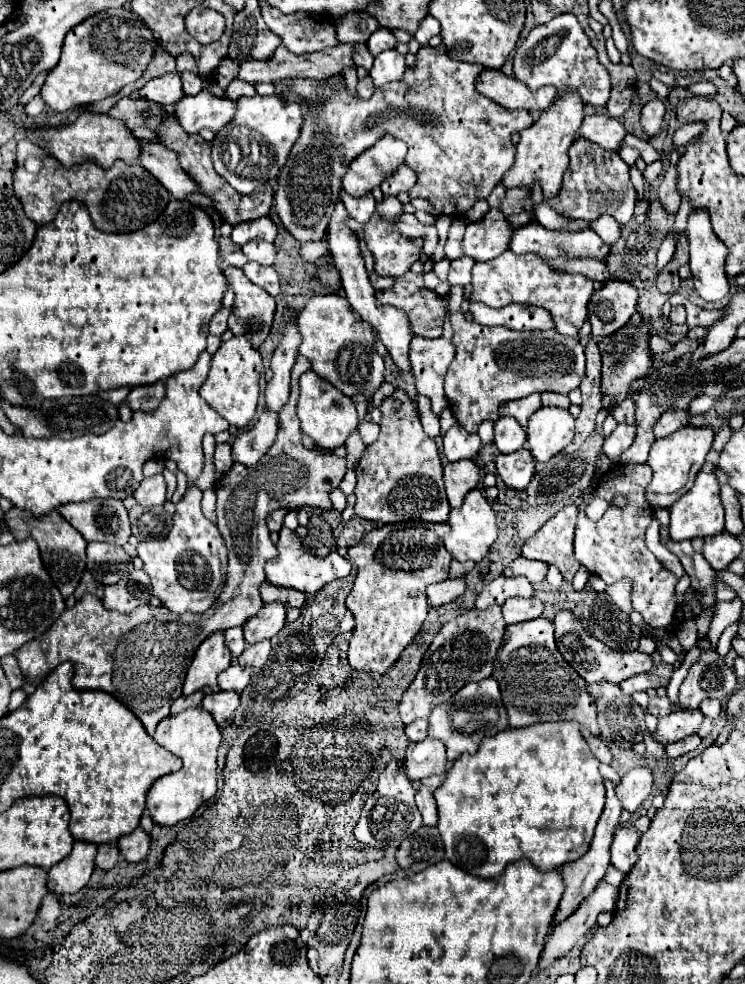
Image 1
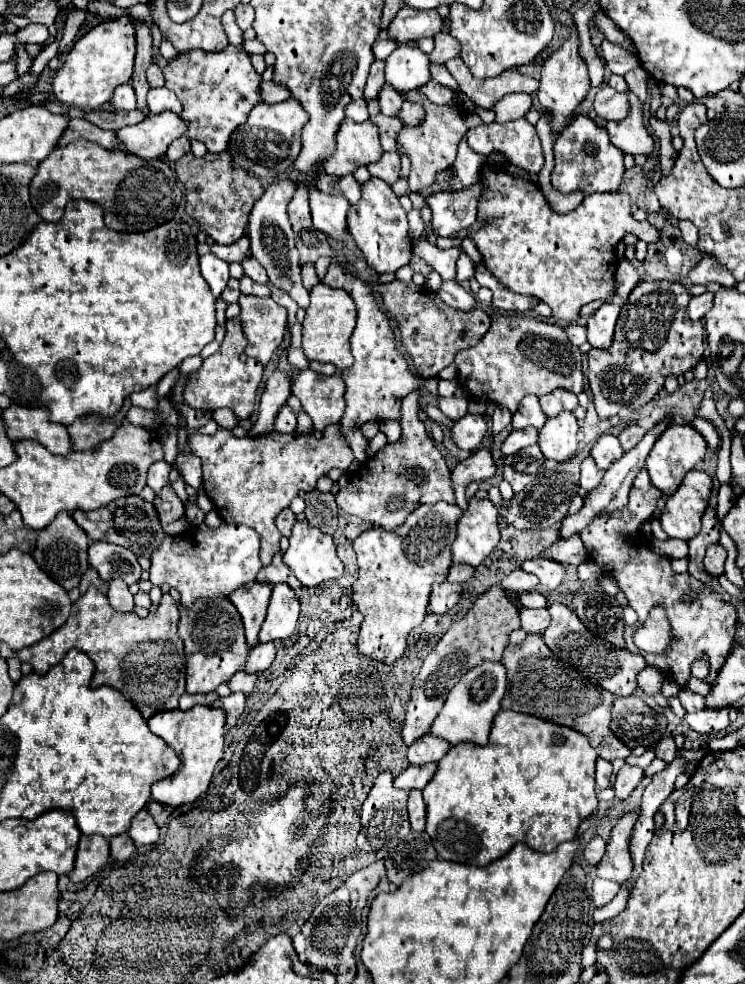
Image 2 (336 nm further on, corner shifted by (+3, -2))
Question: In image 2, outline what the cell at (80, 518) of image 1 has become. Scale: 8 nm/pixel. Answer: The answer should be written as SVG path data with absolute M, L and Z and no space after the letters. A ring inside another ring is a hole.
M125 496L125 498L109 502L101 510L93 510L93 512L77 510L77 512L73 512L73 520L87 532L87 536L91 540L105 540L105 542L113 542L113 544L119 544L125 548L135 546L133 552L137 556L147 556L147 558L151 558L151 554L161 546L161 542L165 538L165 532L163 532L163 526L159 522L153 502L145 502L141 496Z

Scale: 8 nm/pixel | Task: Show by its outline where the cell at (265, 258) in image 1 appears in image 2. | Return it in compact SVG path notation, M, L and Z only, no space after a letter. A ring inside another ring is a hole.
M255 258L243 260L243 270L245 270L245 274L247 274L253 282L257 282L257 284L269 284L269 276L267 276L265 268L263 268Z

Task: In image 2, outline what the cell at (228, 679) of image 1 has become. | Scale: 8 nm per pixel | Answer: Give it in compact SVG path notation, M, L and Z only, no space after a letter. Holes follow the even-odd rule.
M237 672L237 674L233 674L233 678L229 680L229 688L231 688L231 692L243 692L243 694L251 694L251 692L253 692L255 682L257 682L257 674Z

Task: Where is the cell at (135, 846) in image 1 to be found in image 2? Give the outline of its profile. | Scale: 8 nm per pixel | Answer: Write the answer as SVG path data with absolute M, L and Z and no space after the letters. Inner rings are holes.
M143 808L131 822L129 836L137 846L141 844L155 844L159 840L159 826L153 822L147 808Z

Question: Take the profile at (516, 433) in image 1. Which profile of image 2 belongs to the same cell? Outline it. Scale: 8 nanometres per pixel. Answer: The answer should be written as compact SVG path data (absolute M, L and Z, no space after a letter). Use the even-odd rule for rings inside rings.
M523 428L523 430L513 430L509 436L507 436L507 440L505 440L505 444L501 446L501 452L505 454L505 456L509 456L509 454L515 454L515 452L519 452L521 448L525 448L525 446L531 446L531 444L537 444L537 430L535 428Z

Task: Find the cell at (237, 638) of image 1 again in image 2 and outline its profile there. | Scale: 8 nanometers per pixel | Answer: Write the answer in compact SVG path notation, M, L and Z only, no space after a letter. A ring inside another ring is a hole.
M255 580L255 582L247 582L245 586L237 588L229 596L229 600L235 604L235 608L239 610L241 618L243 618L245 636L247 636L249 646L259 642L257 634L259 634L259 628L261 628L261 624L265 620L271 590L273 590L273 584Z

